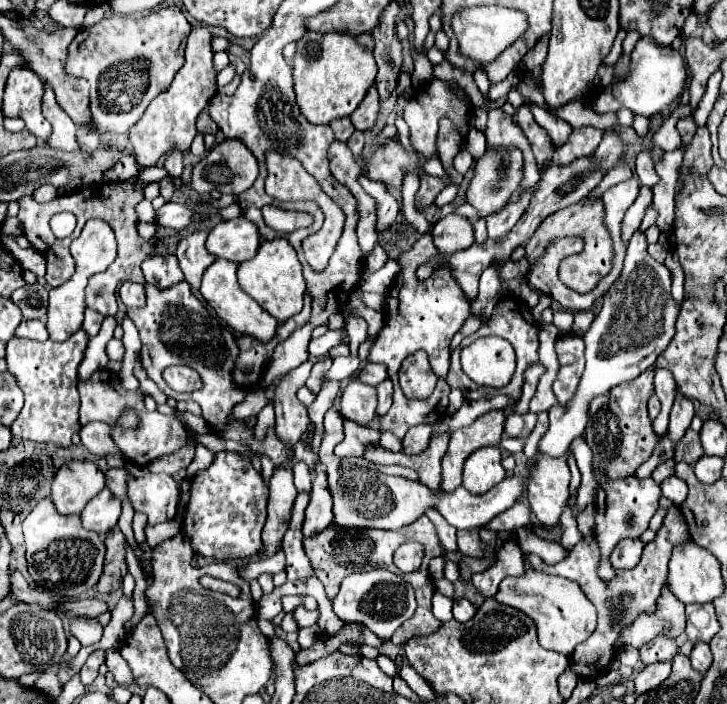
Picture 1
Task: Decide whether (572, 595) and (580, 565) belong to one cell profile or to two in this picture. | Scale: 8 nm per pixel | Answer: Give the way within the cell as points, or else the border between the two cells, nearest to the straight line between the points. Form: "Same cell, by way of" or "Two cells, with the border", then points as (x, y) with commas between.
Two cells, with the border (538, 571), (542, 571), (547, 575), (566, 577), (578, 583), (581, 591), (583, 591), (587, 599), (591, 601), (597, 610), (598, 623), (596, 627)

